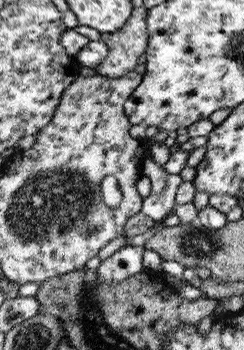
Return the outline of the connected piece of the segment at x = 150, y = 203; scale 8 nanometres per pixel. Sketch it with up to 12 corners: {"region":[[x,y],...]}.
{"region":[[150,157],[143,172],[151,180],[142,212],[157,223],[172,213],[182,177]]}

